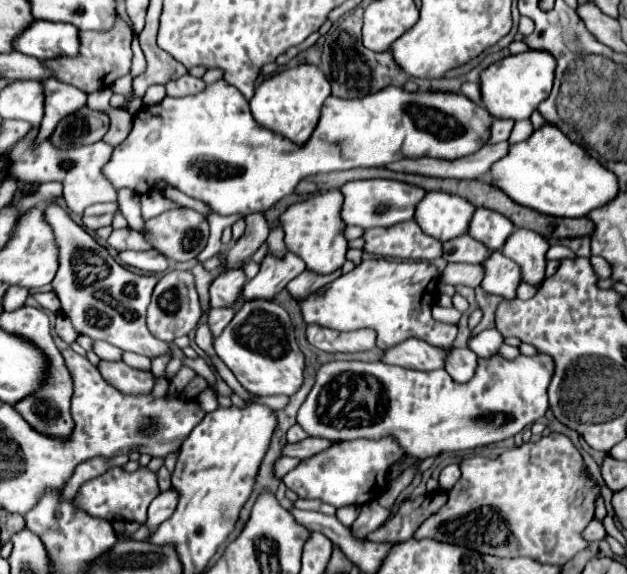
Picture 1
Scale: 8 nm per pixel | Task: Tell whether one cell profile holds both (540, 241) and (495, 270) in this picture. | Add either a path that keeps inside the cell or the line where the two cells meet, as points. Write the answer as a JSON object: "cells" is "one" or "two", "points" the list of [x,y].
{"cells":"two","points":[[502,251],[502,254],[504,254],[506,258],[513,260],[514,262],[516,262],[518,266],[520,266],[523,281]]}

